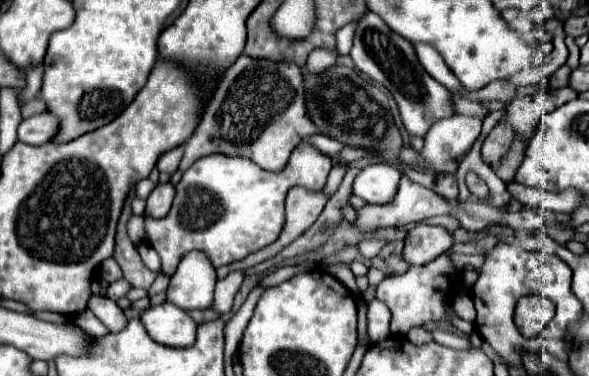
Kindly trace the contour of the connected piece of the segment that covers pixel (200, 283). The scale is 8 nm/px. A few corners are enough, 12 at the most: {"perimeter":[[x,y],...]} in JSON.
{"perimeter":[[188,252],[166,290],[182,310],[208,310],[216,270]]}

